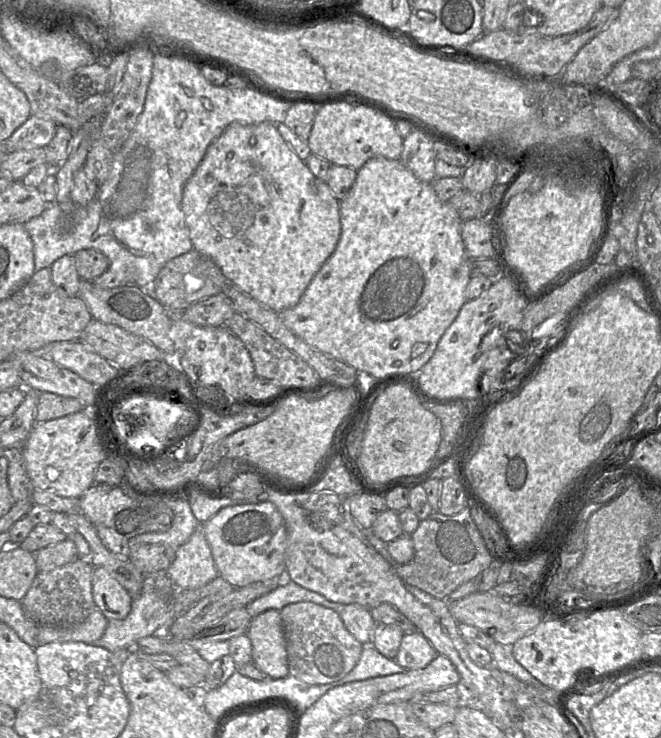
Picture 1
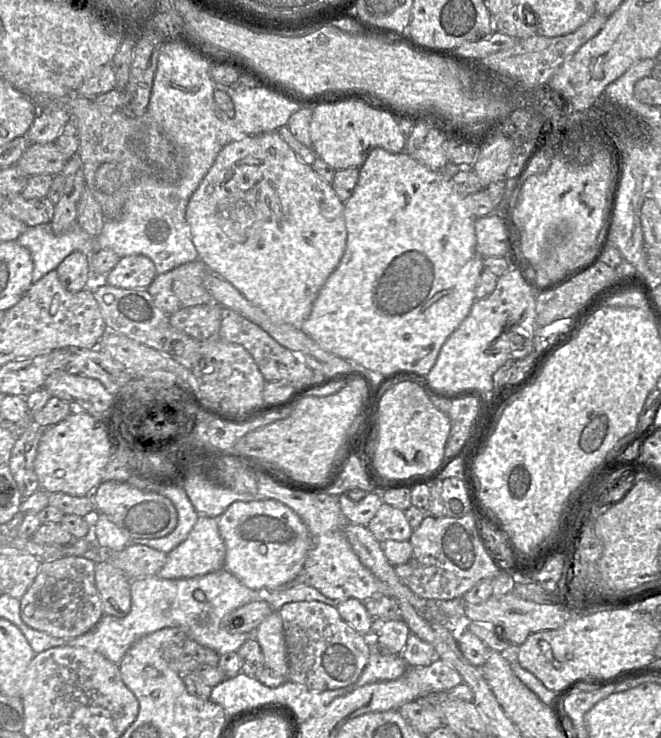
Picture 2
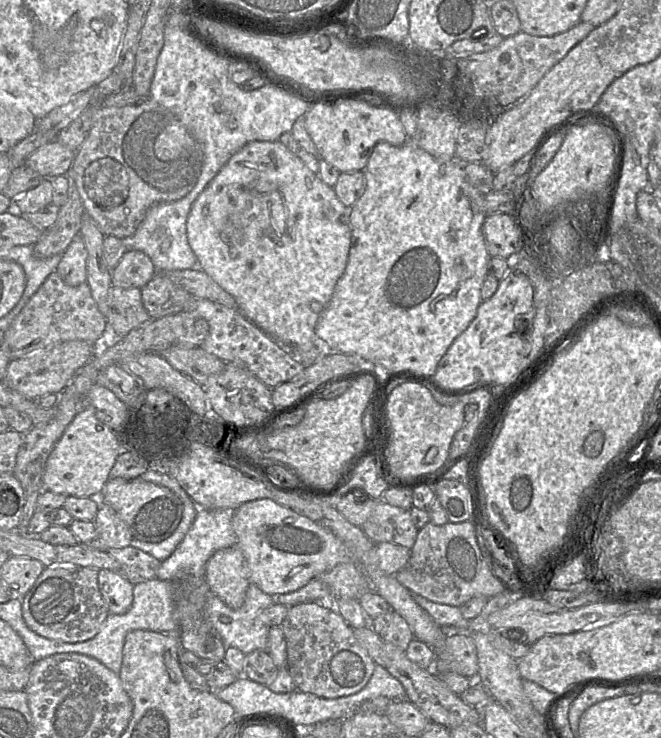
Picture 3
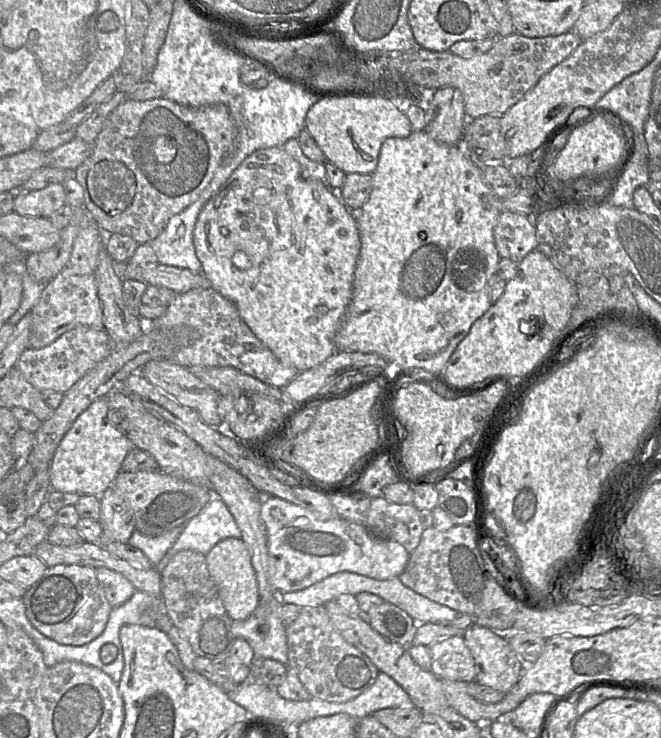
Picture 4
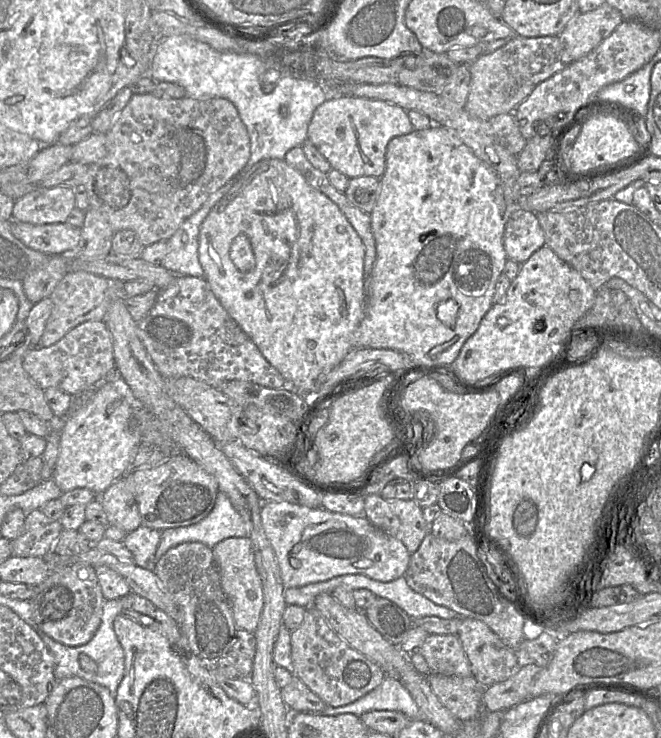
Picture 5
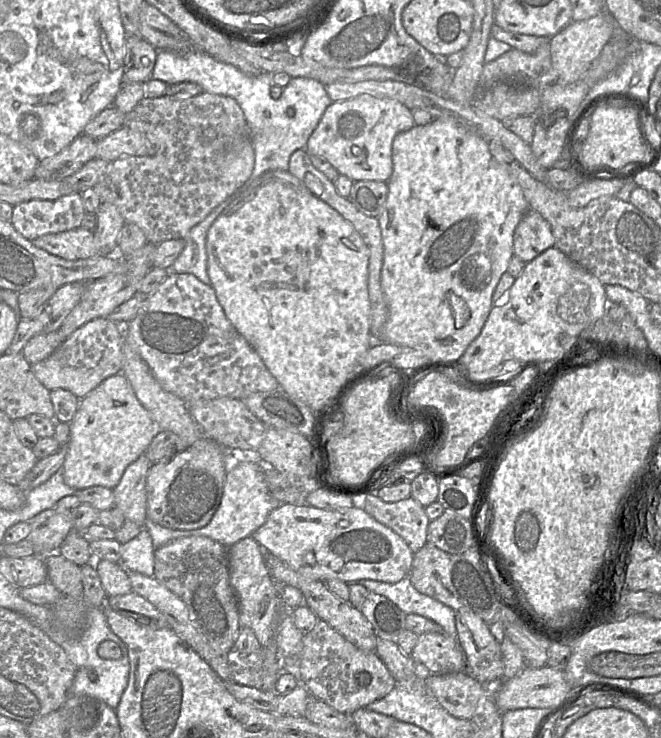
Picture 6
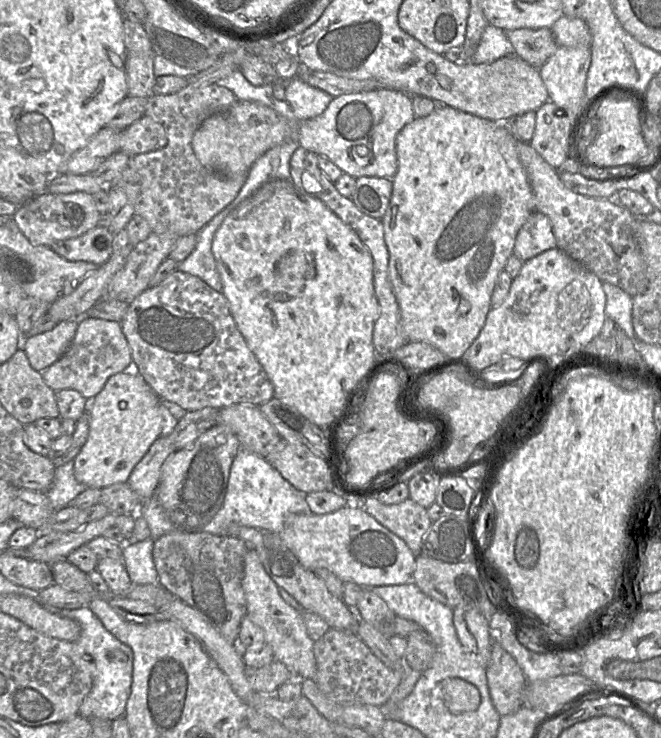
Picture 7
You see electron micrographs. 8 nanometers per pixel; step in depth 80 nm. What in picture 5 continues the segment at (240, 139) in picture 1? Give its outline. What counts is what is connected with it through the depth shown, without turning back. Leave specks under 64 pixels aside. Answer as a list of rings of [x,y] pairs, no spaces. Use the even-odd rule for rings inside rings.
[[[270,158],[263,159],[253,166],[247,164],[235,177],[229,191],[214,205],[200,226],[198,256],[204,270],[204,278],[221,305],[298,395],[308,393],[320,375],[327,374],[354,348],[353,336],[366,307],[365,246],[337,204],[313,188],[299,171],[287,164],[285,159]]]

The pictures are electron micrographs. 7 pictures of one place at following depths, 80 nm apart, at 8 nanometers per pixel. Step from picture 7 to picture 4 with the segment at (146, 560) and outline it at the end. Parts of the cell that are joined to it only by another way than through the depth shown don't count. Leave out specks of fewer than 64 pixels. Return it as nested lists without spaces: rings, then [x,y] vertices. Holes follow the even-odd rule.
[[[184,524],[156,537],[149,537],[135,530],[127,544],[141,550],[155,567],[174,545],[184,530]]]

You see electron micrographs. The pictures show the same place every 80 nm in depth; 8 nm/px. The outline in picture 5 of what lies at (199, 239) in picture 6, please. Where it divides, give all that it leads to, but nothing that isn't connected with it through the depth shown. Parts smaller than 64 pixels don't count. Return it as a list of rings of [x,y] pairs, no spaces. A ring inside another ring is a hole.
[[[225,184],[212,193],[166,240],[168,252],[162,260],[163,267],[176,275],[204,278],[204,270],[198,256],[200,226],[214,205],[229,191],[230,185]]]

